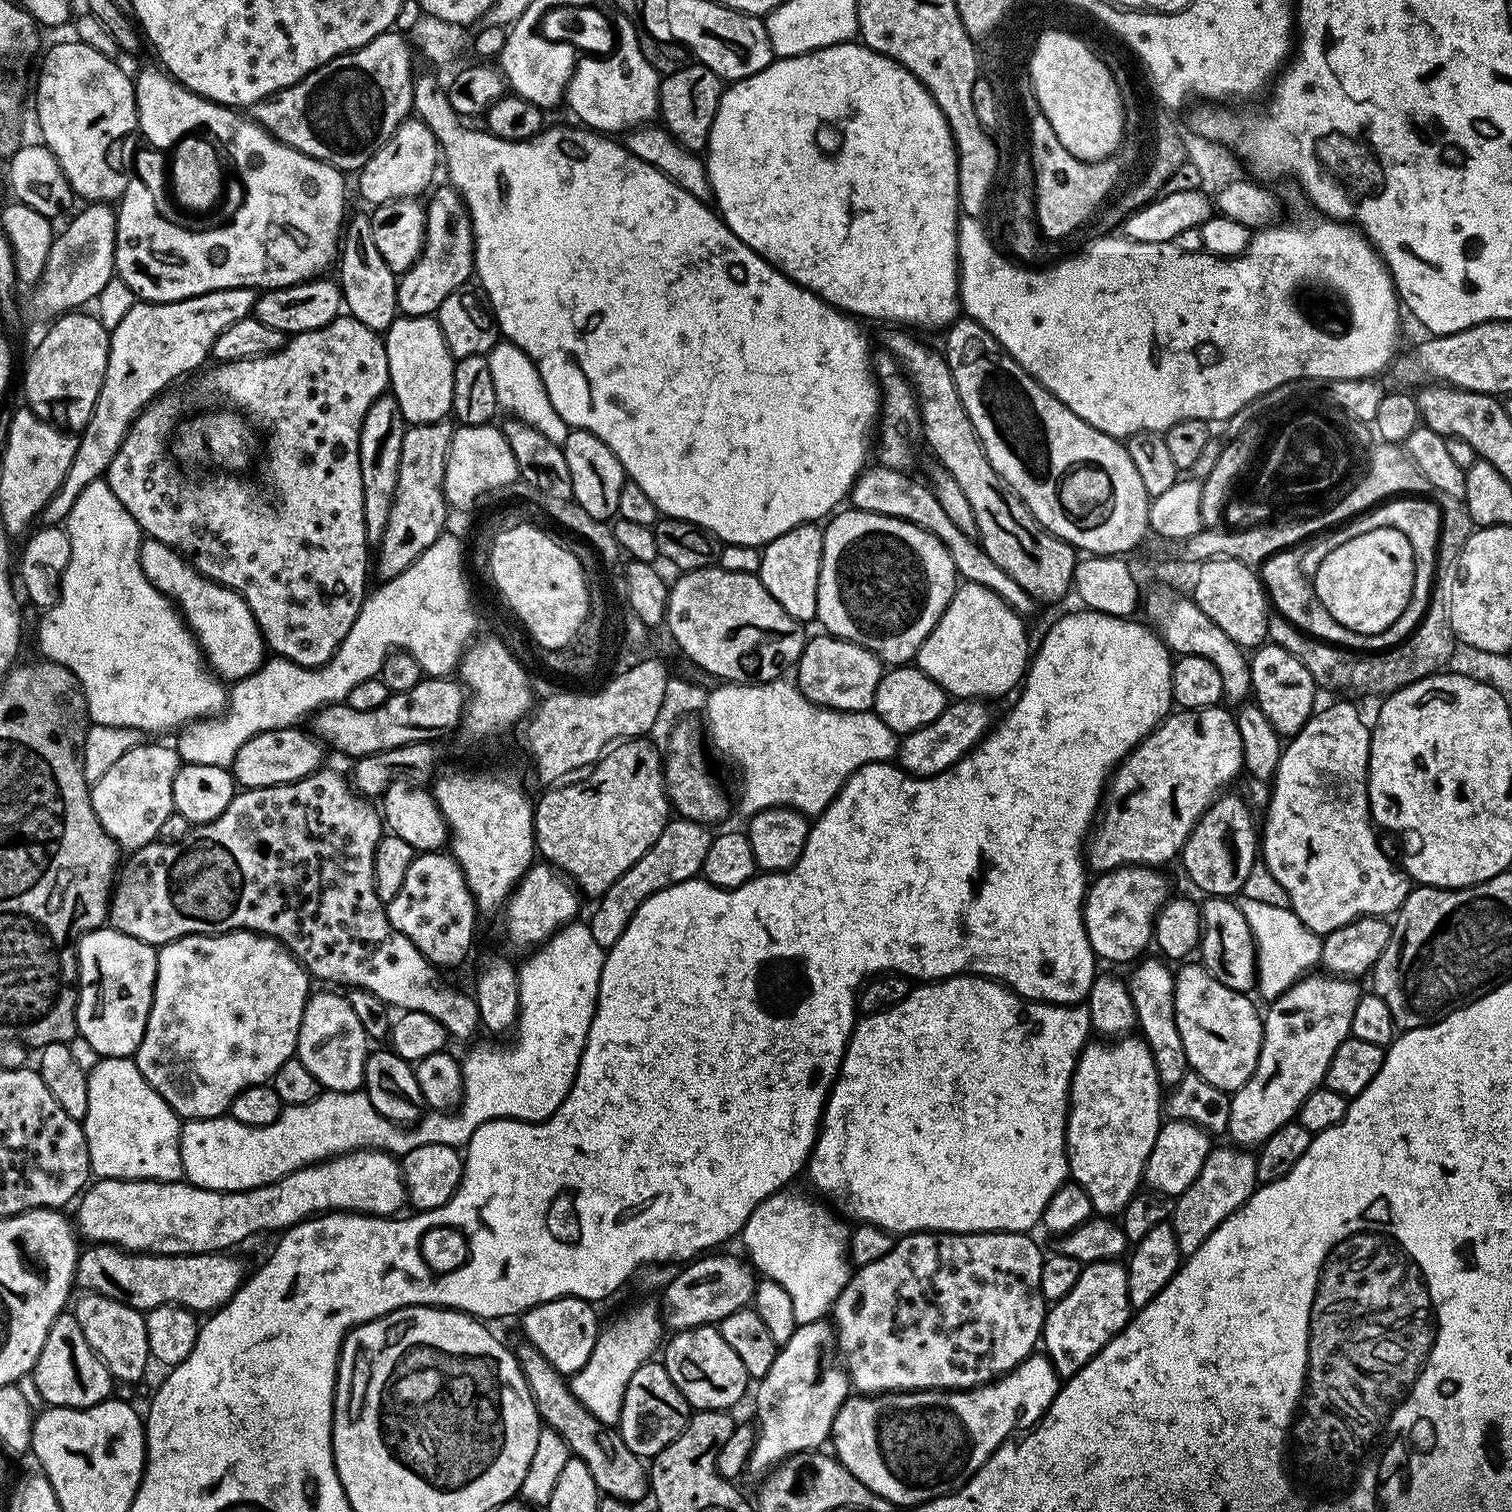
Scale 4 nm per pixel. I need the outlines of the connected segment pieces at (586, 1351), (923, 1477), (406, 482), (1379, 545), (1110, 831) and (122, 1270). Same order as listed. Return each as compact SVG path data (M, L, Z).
M559 1296L557 1300L542 1302L523 1313L523 1339L536 1347L560 1375L571 1378L575 1372L582 1370L582 1366L586 1366L602 1327L601 1321L596 1321L596 1312L592 1308L595 1307L589 1301L577 1296Z
M1033 1354L992 1383L979 1384L976 1388L922 1388L919 1392L852 1394L832 1423L831 1451L840 1464L862 1482L862 1486L886 1498L892 1505L925 1504L927 1500L959 1490L992 1457L994 1450L1015 1433L1012 1431L1016 1427L1028 1430L1039 1424L1050 1402L1054 1402L1061 1383L1062 1378L1047 1355Z
M439 420L433 424L413 424L405 431L402 438L402 462L398 466L398 486L394 490L394 504L390 506L390 518L386 518L386 530L374 552L374 572L380 575L381 581L393 580L402 570L416 561L427 548L445 531L444 523L448 520L450 509L444 496L444 475L446 458L452 441L453 425Z
M1379 526L1372 528L1369 532L1360 532L1349 535L1342 546L1330 550L1326 558L1316 568L1314 573L1314 587L1316 596L1330 610L1330 614L1342 626L1346 626L1355 632L1370 634L1372 637L1379 637L1379 632L1384 632L1404 611L1408 604L1413 603L1412 587L1414 586L1414 554L1410 542L1404 532L1397 528Z
M1217 706L1214 708L1198 708L1195 710L1176 710L1164 717L1151 734L1137 746L1132 753L1125 758L1120 767L1112 773L1110 783L1106 788L1106 795L1102 800L1102 811L1098 816L1098 823L1091 833L1086 844L1086 864L1089 869L1093 868L1093 873L1103 874L1113 872L1116 868L1127 868L1129 866L1164 866L1167 860L1172 860L1181 855L1184 850L1184 843L1188 841L1188 836L1192 833L1192 827L1200 820L1204 811L1215 802L1217 796L1225 791L1224 788L1236 775L1244 772L1244 747L1242 738L1238 734L1235 715L1227 707Z
M112 1244L85 1247L76 1263L75 1283L81 1289L147 1310L163 1304L181 1304L191 1312L208 1314L232 1299L246 1279L244 1264L227 1251L193 1256L154 1256L151 1252L126 1252Z

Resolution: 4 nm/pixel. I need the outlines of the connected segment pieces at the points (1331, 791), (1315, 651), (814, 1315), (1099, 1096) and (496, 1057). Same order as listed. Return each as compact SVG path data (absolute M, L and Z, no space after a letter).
M1332 704L1329 708L1322 708L1313 715L1311 720L1306 722L1306 726L1298 735L1291 737L1283 745L1278 770L1270 784L1272 797L1268 800L1268 813L1264 816L1264 828L1262 824L1262 864L1268 867L1269 874L1280 883L1281 890L1288 895L1289 901L1287 900L1287 903L1292 911L1309 930L1317 934L1327 934L1338 930L1342 926L1354 922L1360 916L1391 917L1404 905L1404 899L1408 897L1410 891L1408 873L1401 870L1397 865L1396 869L1388 861L1387 854L1380 849L1380 844L1376 841L1377 829L1374 827L1372 813L1368 810L1368 755L1372 741L1369 725L1364 725L1359 710L1352 704Z
M1272 614L1268 617L1268 640L1282 646L1310 670L1314 682L1321 689L1337 688L1340 692L1384 692L1391 694L1407 684L1418 682L1433 675L1445 667L1444 664L1455 654L1458 644L1455 639L1443 640L1444 632L1449 631L1447 619L1424 620L1416 628L1416 637L1400 644L1397 648L1388 648L1385 652L1372 652L1341 648L1327 644L1324 640L1315 640L1298 626L1291 624L1285 616Z
M792 1190L767 1196L754 1209L744 1223L742 1239L751 1267L790 1294L797 1324L809 1324L831 1313L832 1304L846 1286L850 1275L849 1233L846 1228L844 1232L845 1221L827 1203L811 1200L804 1192L788 1191Z
M1129 1034L1111 1042L1089 1042L1085 1044L1080 1057L1076 1063L1076 1069L1072 1075L1072 1085L1070 1086L1070 1094L1068 1095L1068 1125L1066 1126L1066 1142L1068 1143L1068 1171L1071 1179L1082 1186L1082 1190L1086 1190L1086 1194L1090 1194L1090 1202L1092 1203L1093 1213L1109 1218L1115 1217L1117 1214L1123 1213L1124 1207L1130 1202L1130 1198L1135 1196L1141 1187L1144 1179L1144 1167L1148 1161L1150 1150L1156 1141L1156 1135L1160 1133L1162 1123L1162 1085L1156 1067L1154 1066L1154 1058L1150 1046L1136 1034Z
M573 922L565 924L555 936L551 936L549 940L544 941L531 953L532 957L523 965L519 965L520 973L520 1018L516 1022L514 1029L514 1037L516 1041L513 1044L496 1044L492 1048L492 1052L488 1052L488 1048L484 1044L473 1043L465 1056L462 1056L461 1076L462 1086L464 1087L463 1096L458 1107L452 1111L429 1111L427 1114L415 1121L414 1126L405 1126L396 1124L393 1120L388 1120L382 1114L378 1114L378 1110L374 1110L374 1102L370 1102L368 1095L363 1090L355 1092L334 1092L321 1091L318 1098L314 1098L314 1102L306 1102L306 1106L290 1106L283 1105L278 1114L278 1118L274 1122L270 1122L270 1126L246 1126L242 1122L233 1120L231 1115L225 1114L215 1116L209 1120L184 1120L180 1125L180 1157L182 1158L182 1166L184 1167L183 1179L189 1184L196 1184L200 1188L208 1188L209 1190L218 1190L219 1192L245 1192L251 1188L257 1188L263 1184L273 1184L275 1180L281 1180L286 1174L297 1172L300 1168L305 1168L308 1164L323 1162L333 1156L339 1156L345 1152L355 1152L357 1150L367 1150L376 1148L380 1152L388 1152L390 1155L403 1158L407 1152L414 1150L414 1146L430 1146L431 1144L445 1144L454 1149L459 1149L461 1146L467 1145L468 1140L472 1137L472 1131L480 1124L485 1124L490 1117L503 1118L505 1120L522 1120L525 1122L539 1122L547 1120L549 1116L553 1116L558 1110L558 1106L566 1098L566 1094L572 1088L574 1078L578 1074L578 1066L580 1059L584 1053L586 1046L586 1038L588 1031L592 1025L592 1019L596 1013L596 999L598 998L598 990L600 989L600 975L602 974L602 966L604 965L604 957L606 950L602 946L598 946L598 942L594 942L594 934L590 934L587 923Z

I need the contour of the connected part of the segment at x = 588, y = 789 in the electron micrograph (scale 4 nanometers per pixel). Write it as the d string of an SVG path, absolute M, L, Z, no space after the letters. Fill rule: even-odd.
M628 738L609 747L588 774L577 784L564 782L549 787L545 791L548 793L535 801L534 827L539 855L563 872L585 897L599 898L634 866L634 862L638 862L638 858L642 858L642 854L646 854L646 850L650 850L650 846L654 846L654 842L658 842L658 834L662 834L670 819L670 801L668 789L664 787L661 753L656 753L648 738Z

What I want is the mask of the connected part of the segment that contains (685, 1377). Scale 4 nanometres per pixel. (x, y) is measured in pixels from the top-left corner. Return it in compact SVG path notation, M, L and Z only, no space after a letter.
M712 1326L702 1328L685 1328L677 1331L676 1336L663 1349L664 1357L662 1363L664 1369L670 1374L670 1378L674 1382L674 1386L678 1386L681 1394L687 1398L689 1405L696 1410L728 1410L736 1404L744 1396L748 1384L750 1388L750 1378L746 1374L746 1366L742 1366L742 1358L738 1358L738 1354L734 1354L734 1350L730 1350L730 1346L726 1346L726 1342L722 1338L719 1330Z

